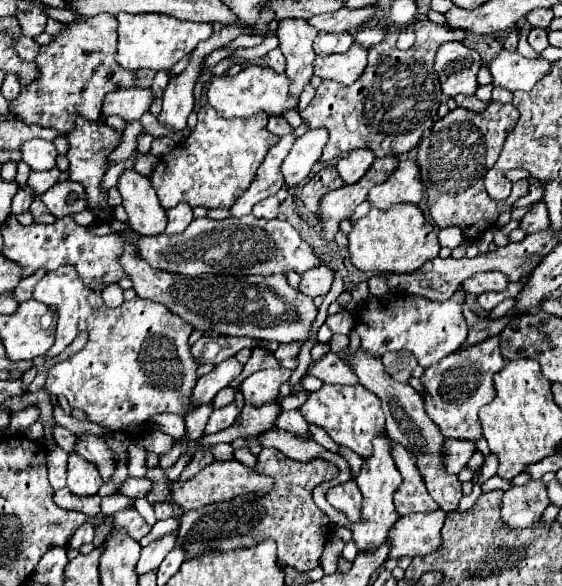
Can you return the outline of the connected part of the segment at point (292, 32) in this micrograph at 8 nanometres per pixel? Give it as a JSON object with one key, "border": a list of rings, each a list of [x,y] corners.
{"border":[[[281,20],[277,38],[283,56],[287,58],[285,74],[291,80],[291,94],[301,96],[305,86],[313,76],[313,40],[317,30],[311,28],[305,20]]]}

